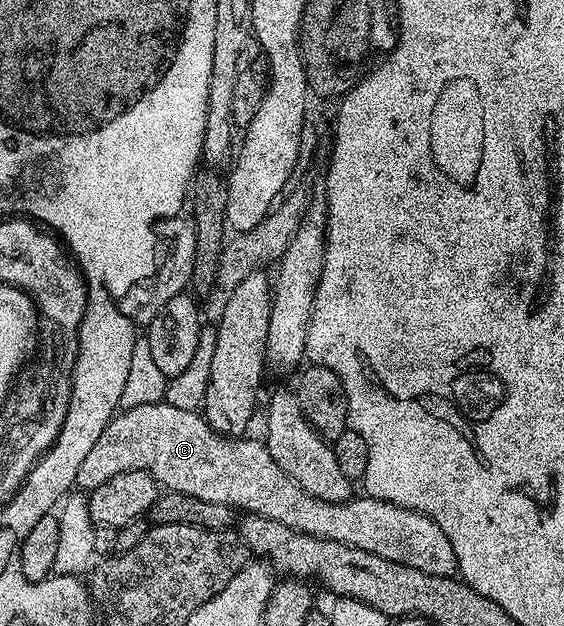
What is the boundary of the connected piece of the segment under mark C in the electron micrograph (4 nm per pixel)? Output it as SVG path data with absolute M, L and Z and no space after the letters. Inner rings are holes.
M166 400L141 404L140 407L131 407L112 417L107 427L101 432L101 436L97 436L97 444L93 444L85 460L81 460L81 468L77 468L75 486L83 489L84 492L90 492L96 490L101 484L105 484L105 480L113 480L113 476L126 470L148 470L160 487L168 491L185 496L197 496L197 500L213 500L219 504L240 503L243 512L260 514L269 520L277 520L303 534L337 540L341 544L349 544L353 548L373 552L385 560L393 560L397 564L405 564L421 572L434 570L433 576L449 578L457 564L453 544L449 536L432 518L426 518L425 515L418 514L416 510L406 510L392 502L382 502L366 496L360 496L360 498L355 496L345 502L321 500L302 490L277 464L277 460L273 460L273 456L260 439L258 442L255 438L247 437L218 434L202 413L173 407ZM234 478L243 478L243 484L247 488L257 488L257 496L235 494Z

